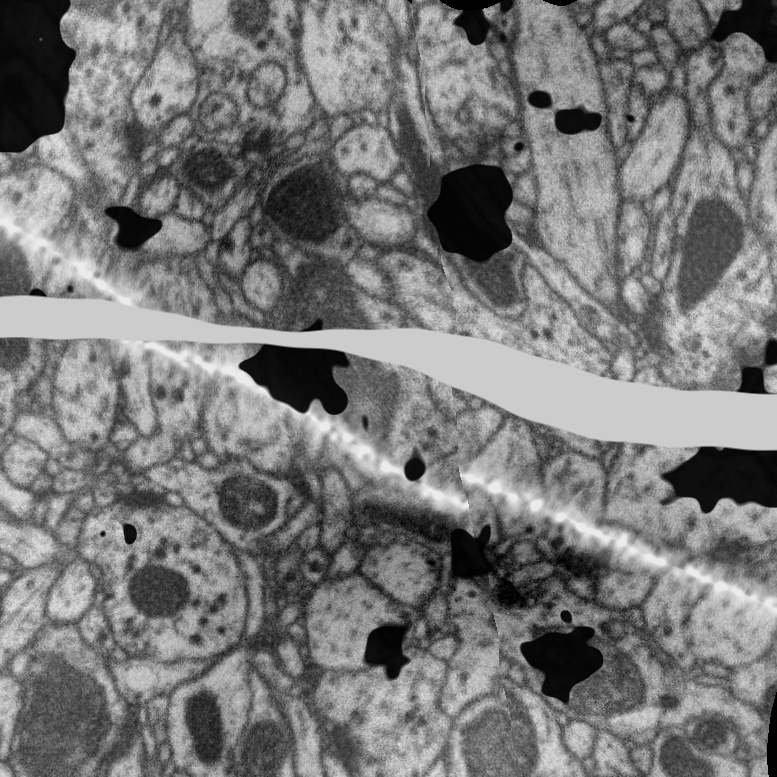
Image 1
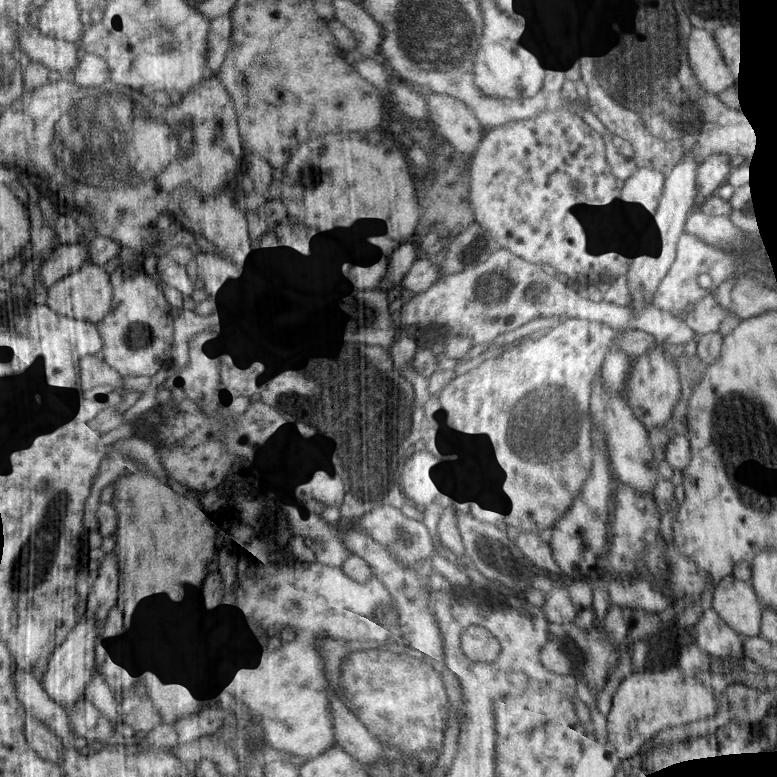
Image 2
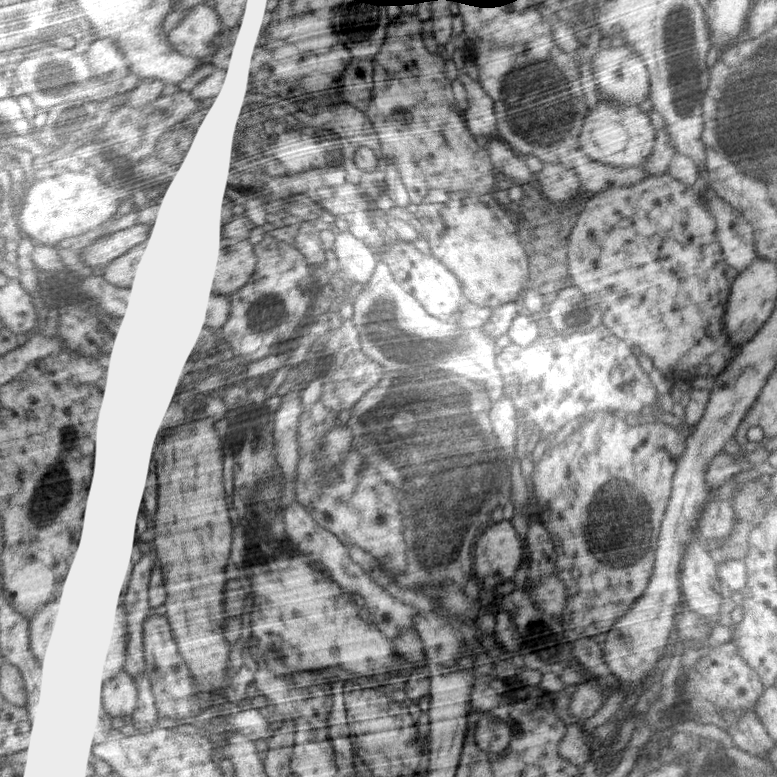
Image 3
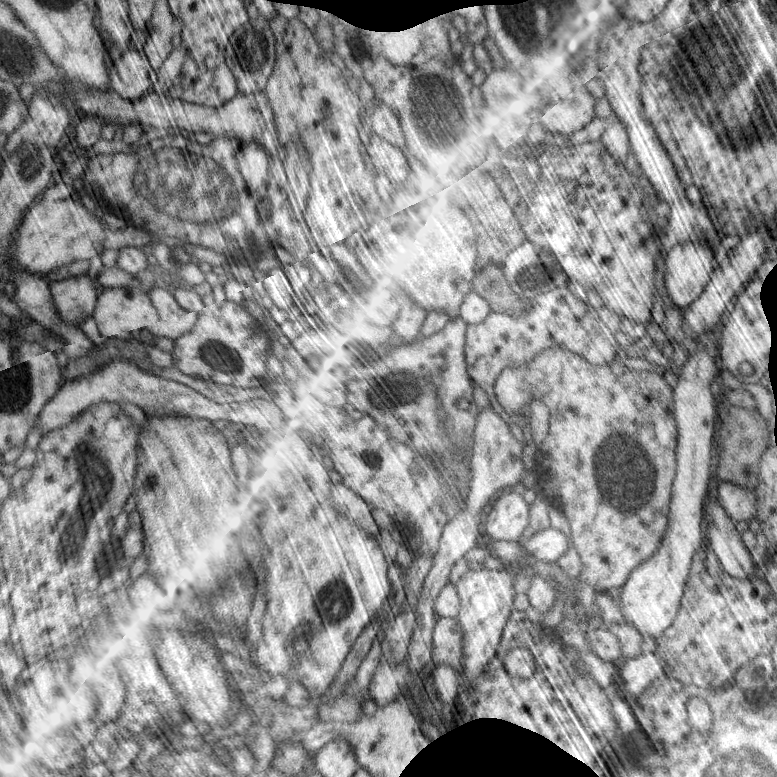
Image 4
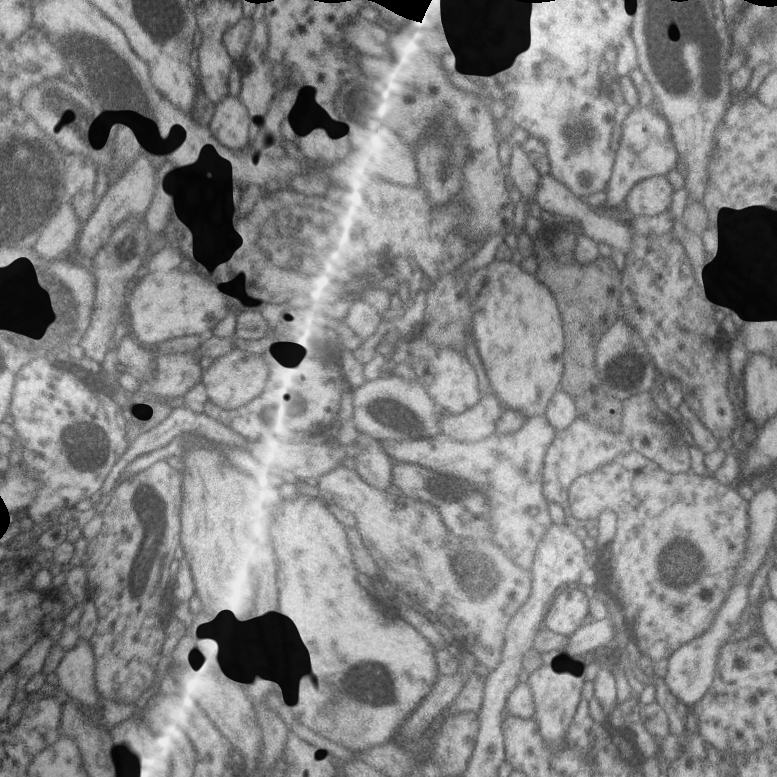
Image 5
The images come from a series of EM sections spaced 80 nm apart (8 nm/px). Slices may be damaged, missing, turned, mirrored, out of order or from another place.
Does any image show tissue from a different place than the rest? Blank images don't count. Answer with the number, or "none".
none

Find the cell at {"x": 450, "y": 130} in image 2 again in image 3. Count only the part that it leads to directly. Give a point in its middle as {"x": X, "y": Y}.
{"x": 558, "y": 183}

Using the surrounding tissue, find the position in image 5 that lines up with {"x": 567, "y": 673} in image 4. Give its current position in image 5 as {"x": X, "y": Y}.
{"x": 626, "y": 759}

